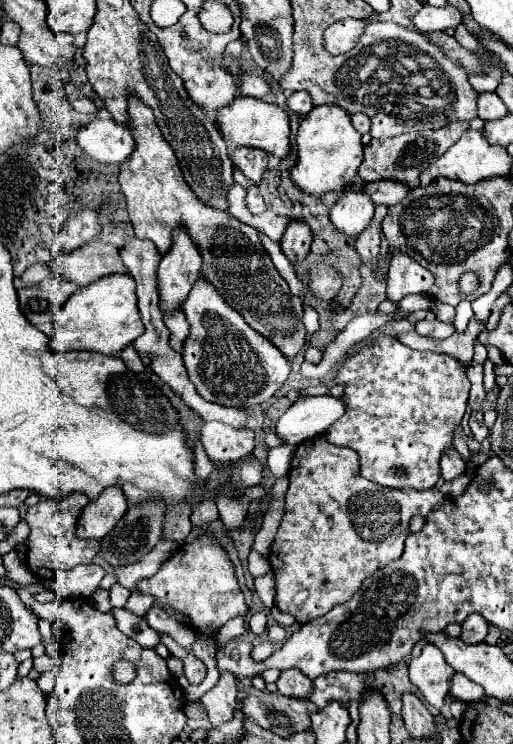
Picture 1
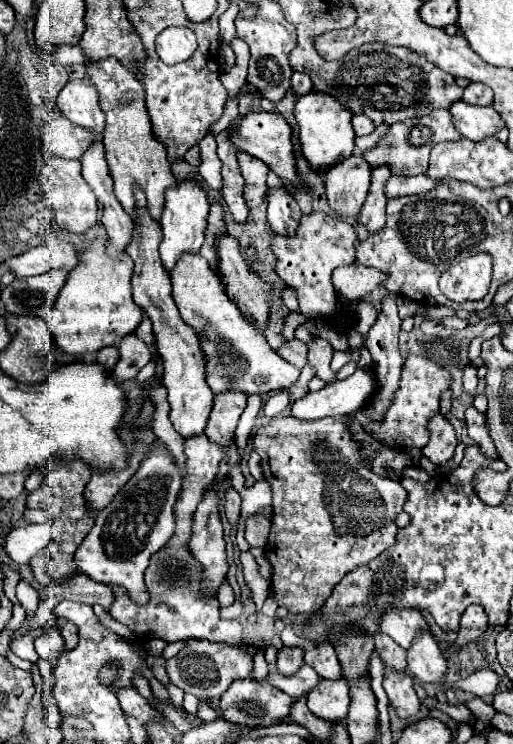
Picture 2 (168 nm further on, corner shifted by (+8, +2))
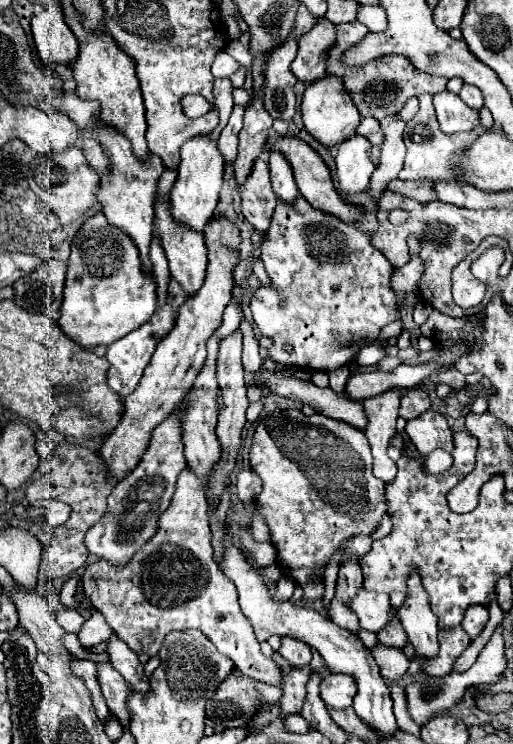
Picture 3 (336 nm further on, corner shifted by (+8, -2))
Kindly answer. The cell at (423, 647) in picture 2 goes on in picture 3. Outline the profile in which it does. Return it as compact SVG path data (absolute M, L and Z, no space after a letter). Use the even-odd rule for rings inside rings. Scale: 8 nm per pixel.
M418 574L408 578L408 594L404 606L398 610L402 628L414 646L416 658L430 660L438 652L438 620L430 610L428 596L420 584Z

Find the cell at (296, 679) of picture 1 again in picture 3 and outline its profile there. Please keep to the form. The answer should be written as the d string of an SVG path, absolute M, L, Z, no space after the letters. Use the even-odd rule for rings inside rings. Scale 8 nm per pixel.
M282 636L282 646L280 646L280 656L284 656L284 660L288 660L288 664L292 664L294 668L302 668L302 666L308 666L310 660L312 660L312 652L310 652L310 646L300 642L300 640L294 640L290 636Z

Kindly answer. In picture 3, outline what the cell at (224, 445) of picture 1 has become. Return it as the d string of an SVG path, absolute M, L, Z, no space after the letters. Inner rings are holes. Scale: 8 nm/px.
M184 468L178 476L172 504L160 516L158 526L158 534L144 550L134 554L124 570L114 570L106 560L86 566L82 586L94 608L136 654L154 656L162 648L168 632L196 628L206 634L244 676L280 686L280 666L262 656L252 624L248 624L248 618L240 612L236 588L232 588L232 582L220 572L212 558L206 480L200 480L190 468Z

